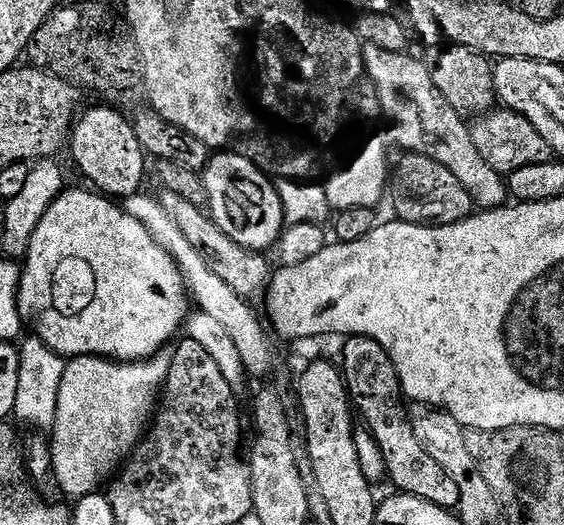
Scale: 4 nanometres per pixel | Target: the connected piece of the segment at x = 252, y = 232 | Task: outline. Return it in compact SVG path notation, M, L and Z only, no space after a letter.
M215 153L202 174L202 186L210 197L209 217L218 225L220 232L224 232L224 236L232 236L236 244L266 252L281 238L286 223L275 183L246 155Z

